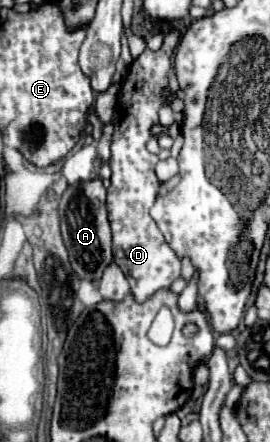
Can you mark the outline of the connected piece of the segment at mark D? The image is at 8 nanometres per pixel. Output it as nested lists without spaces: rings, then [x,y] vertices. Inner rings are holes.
[[[175,27],[166,34],[161,50],[145,50],[137,60],[133,60],[125,84],[119,96],[119,116],[115,120],[115,132],[111,140],[111,186],[107,188],[107,214],[113,232],[113,262],[129,278],[131,294],[137,302],[145,302],[149,296],[161,288],[169,288],[173,280],[179,278],[181,262],[175,252],[165,242],[155,220],[149,216],[149,208],[157,198],[159,180],[155,176],[157,156],[149,154],[145,144],[151,138],[151,124],[159,120],[161,90],[167,86],[167,74],[173,70],[171,56],[182,33]]]

